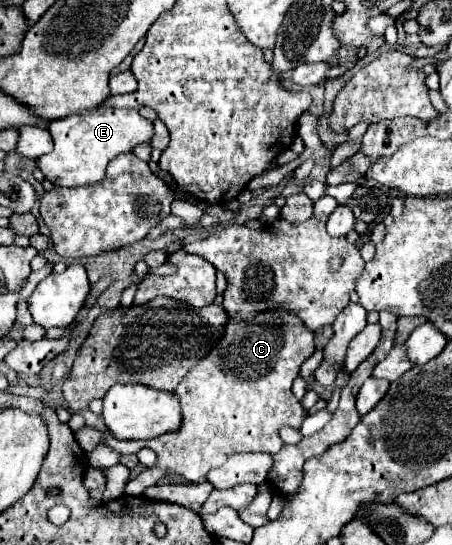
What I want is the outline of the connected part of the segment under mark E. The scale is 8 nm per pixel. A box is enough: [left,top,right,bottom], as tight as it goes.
[37,108,153,186]

